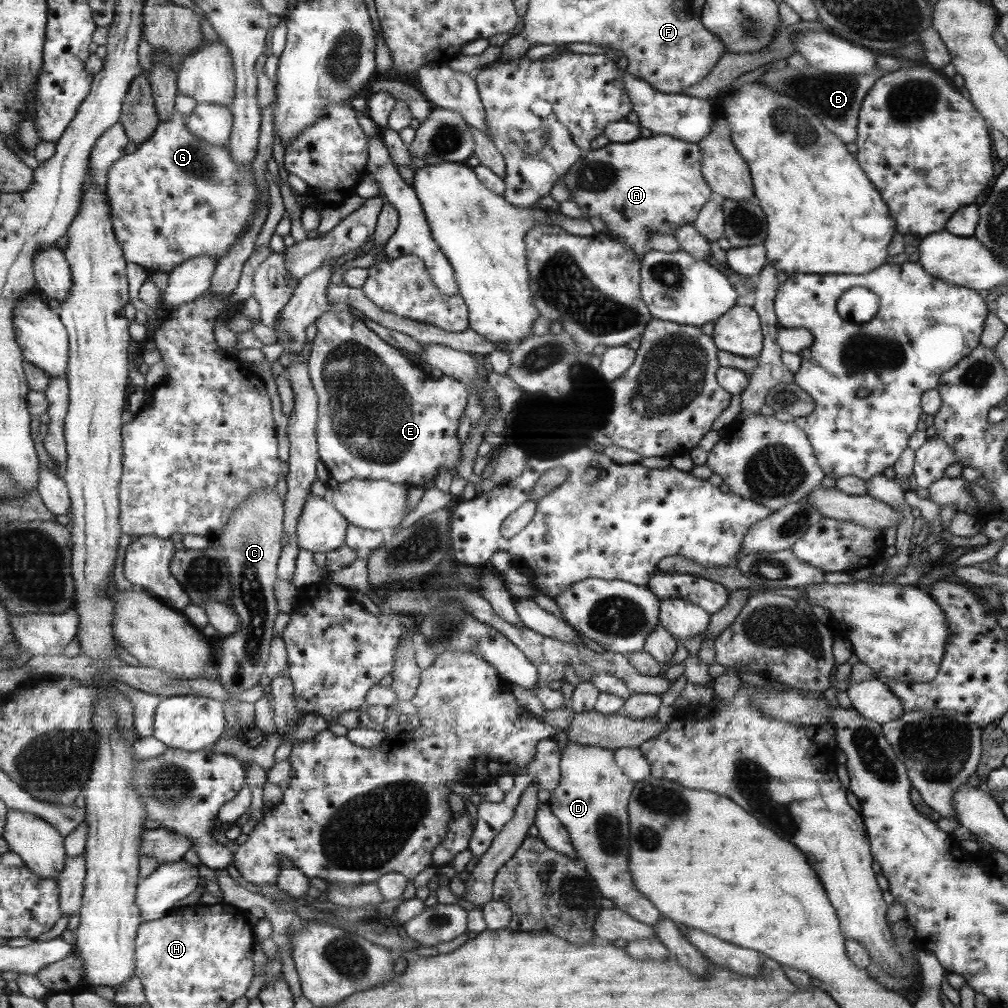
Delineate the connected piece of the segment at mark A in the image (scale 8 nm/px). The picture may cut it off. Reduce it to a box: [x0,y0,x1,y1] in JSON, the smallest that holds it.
[560,134,713,256]

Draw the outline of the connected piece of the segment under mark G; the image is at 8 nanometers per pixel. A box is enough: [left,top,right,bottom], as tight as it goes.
[108,114,258,272]

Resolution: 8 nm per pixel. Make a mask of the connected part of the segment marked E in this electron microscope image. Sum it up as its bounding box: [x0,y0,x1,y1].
[307,304,470,487]

